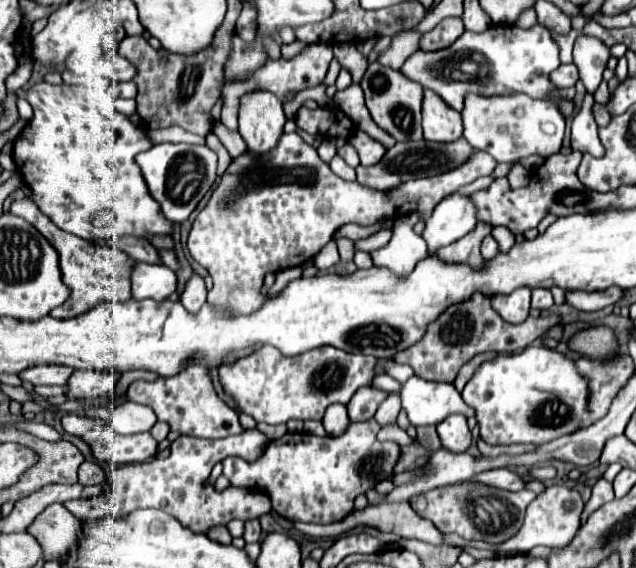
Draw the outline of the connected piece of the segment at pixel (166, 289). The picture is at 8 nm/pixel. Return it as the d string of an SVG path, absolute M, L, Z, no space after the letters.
M136 261L130 273L132 299L164 301L176 291L176 275L164 265L148 265Z

